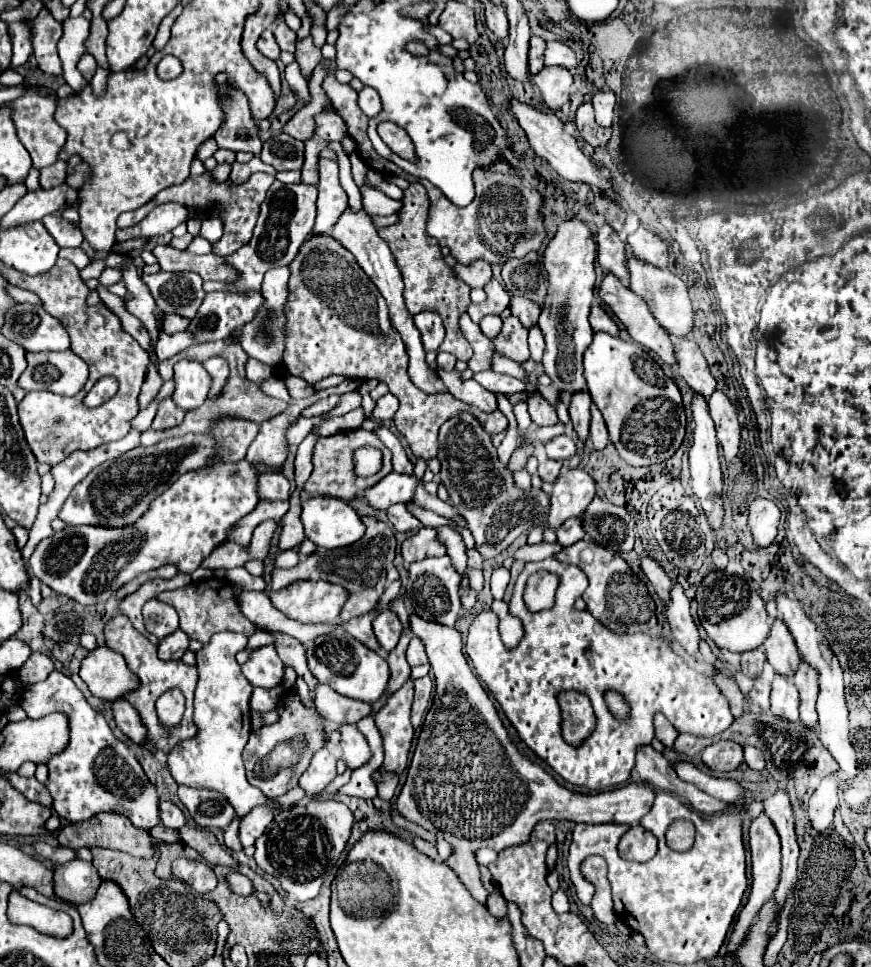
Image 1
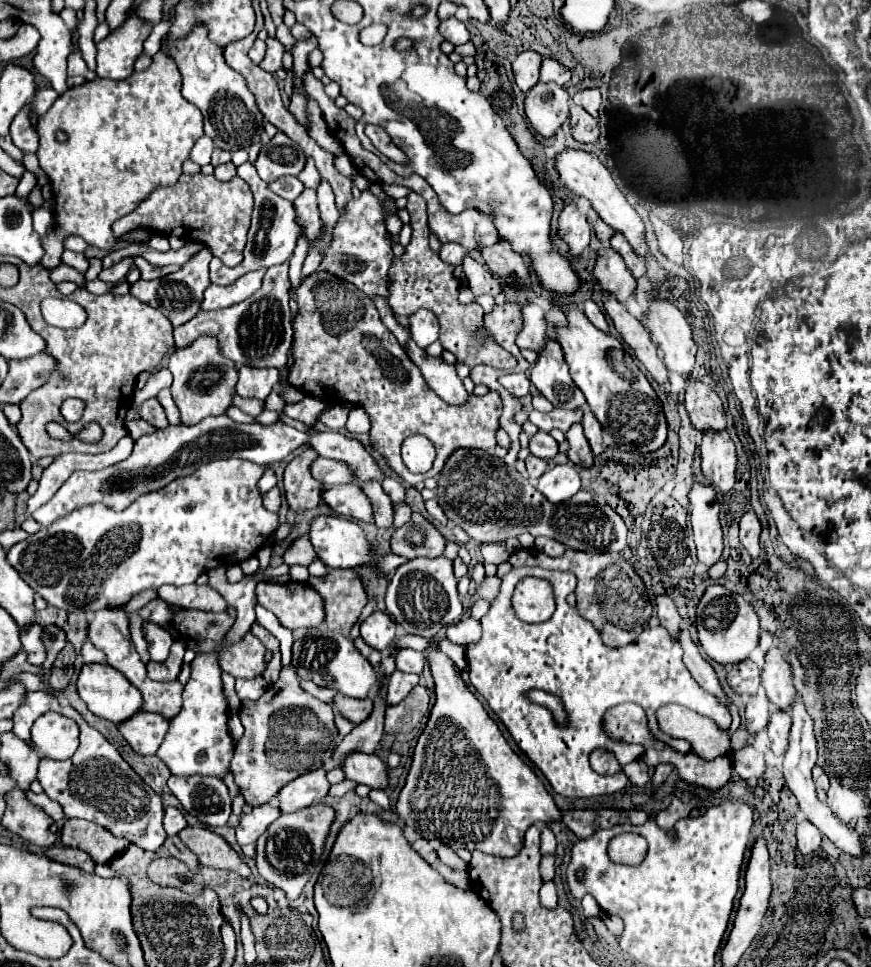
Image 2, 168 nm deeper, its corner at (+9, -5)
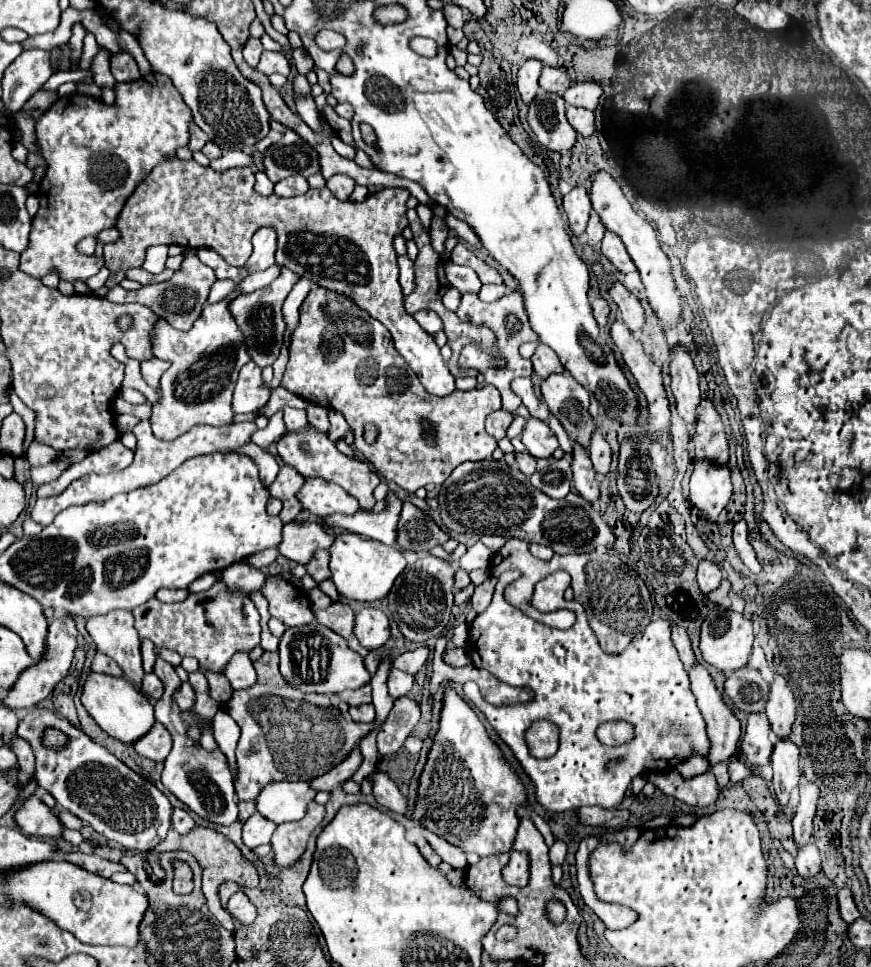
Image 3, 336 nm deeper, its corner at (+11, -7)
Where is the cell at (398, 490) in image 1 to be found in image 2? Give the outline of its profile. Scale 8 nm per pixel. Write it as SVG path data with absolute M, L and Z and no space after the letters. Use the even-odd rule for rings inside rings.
M335 485L327 487L321 493L325 505L329 505L337 515L353 521L369 523L373 519L373 511L369 499L361 493L357 485Z

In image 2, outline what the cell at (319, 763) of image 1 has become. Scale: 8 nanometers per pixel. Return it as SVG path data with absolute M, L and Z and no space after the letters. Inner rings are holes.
M315 769L311 773L305 773L291 783L287 783L277 793L277 807L281 813L295 813L299 809L305 809L313 805L315 801L323 799L329 791L329 781L325 777L323 769Z

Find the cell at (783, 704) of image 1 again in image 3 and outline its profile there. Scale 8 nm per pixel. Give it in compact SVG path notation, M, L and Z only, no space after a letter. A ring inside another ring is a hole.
M779 739L771 755L771 767L775 795L781 805L787 805L789 793L799 785L803 775L799 763L799 747L791 739Z

